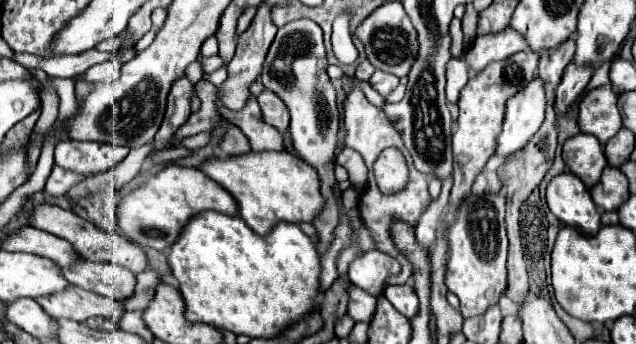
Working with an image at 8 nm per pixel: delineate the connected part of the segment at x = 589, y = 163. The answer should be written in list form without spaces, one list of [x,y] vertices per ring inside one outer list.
[[[578,133],[564,143],[564,163],[580,181],[590,189],[600,181],[604,167],[608,165],[604,149],[594,135]]]

